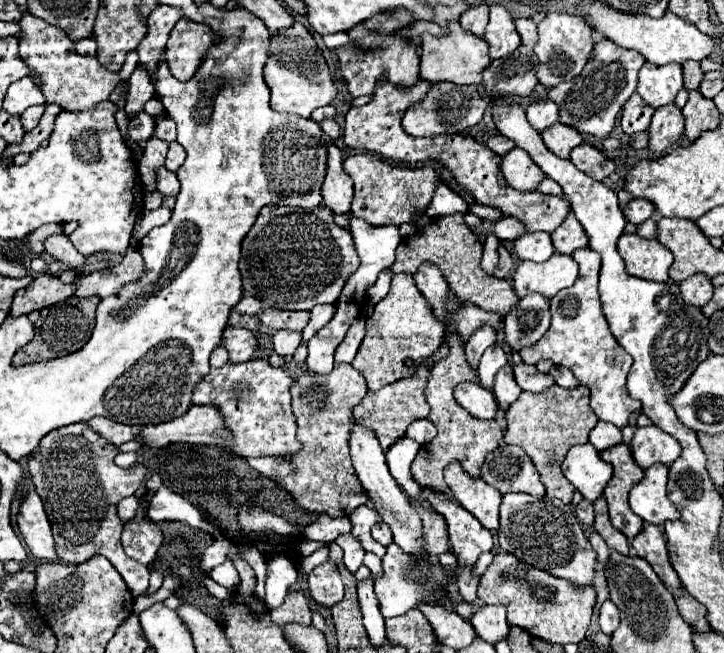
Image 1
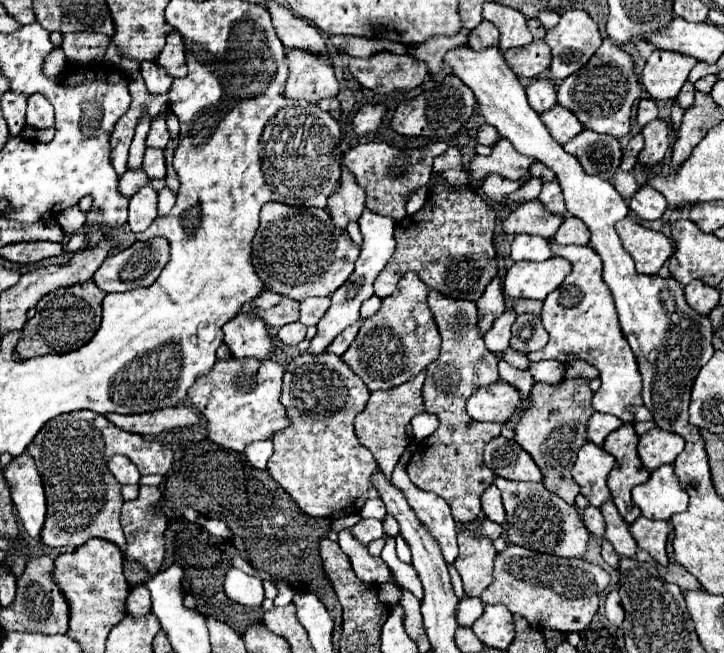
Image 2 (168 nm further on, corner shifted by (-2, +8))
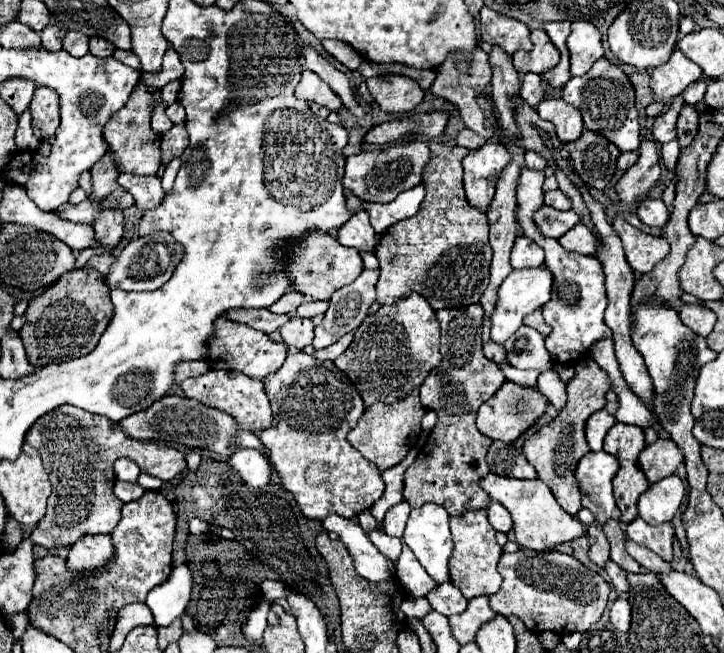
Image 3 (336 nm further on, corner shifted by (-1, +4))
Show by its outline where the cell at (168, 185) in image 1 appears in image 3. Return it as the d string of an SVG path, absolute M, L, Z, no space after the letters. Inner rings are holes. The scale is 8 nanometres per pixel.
M139 82L133 90L125 108L115 112L103 128L103 138L107 142L107 150L115 156L115 168L119 172L131 172L137 176L157 174L161 166L161 136L151 130L151 108L155 106L151 90Z

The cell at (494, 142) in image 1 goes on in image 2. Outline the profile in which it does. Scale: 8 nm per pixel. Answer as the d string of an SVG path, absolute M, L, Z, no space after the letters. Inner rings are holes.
M482 124L482 126L478 128L478 134L476 134L478 144L486 144L486 146L494 146L500 138L502 138L502 136L500 136L500 134L496 132L496 128L490 126L490 124Z

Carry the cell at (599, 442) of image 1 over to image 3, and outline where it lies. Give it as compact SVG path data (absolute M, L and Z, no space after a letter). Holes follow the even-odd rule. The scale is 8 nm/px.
M605 408L603 410L597 410L593 412L589 418L587 418L587 424L585 424L585 436L587 436L587 442L589 442L589 448L591 450L603 450L603 438L605 434L611 430L611 426L615 424L615 416L609 414Z

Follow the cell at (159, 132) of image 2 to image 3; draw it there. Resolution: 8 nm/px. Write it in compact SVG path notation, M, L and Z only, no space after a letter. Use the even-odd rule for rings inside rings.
M159 100L159 104L153 110L151 126L153 126L153 132L157 132L157 134L165 134L173 126L173 122L165 116L165 102L163 100Z

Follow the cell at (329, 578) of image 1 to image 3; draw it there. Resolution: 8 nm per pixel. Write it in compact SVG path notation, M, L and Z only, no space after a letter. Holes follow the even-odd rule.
M339 514L327 516L325 520L321 520L321 524L325 530L337 532L341 536L341 540L345 542L345 546L349 548L349 552L355 560L355 568L359 570L359 576L363 576L371 582L391 578L391 574L395 570L393 562L373 546L373 542L367 538L367 534L363 532L363 528L359 524L353 524L351 520L347 520Z

